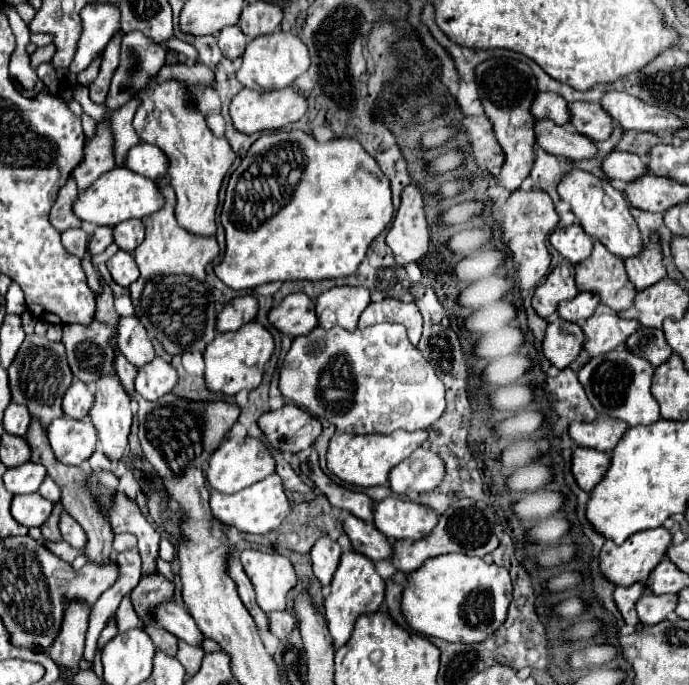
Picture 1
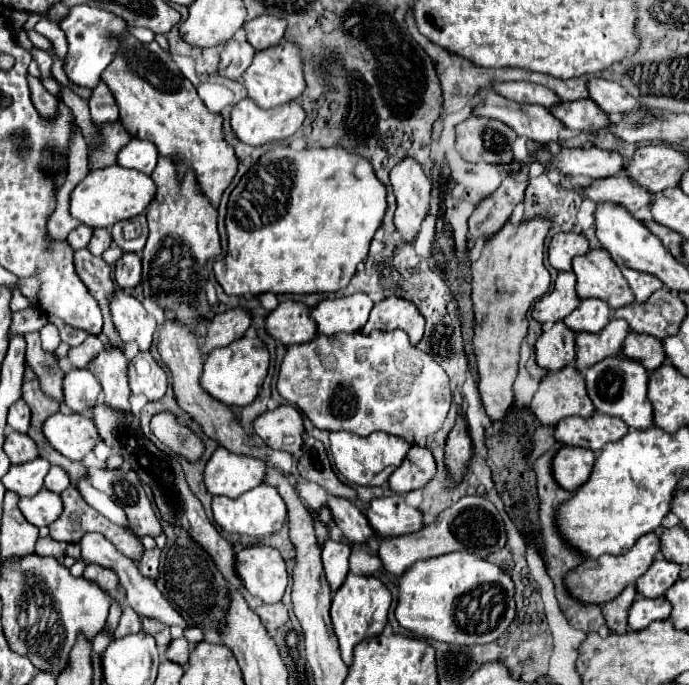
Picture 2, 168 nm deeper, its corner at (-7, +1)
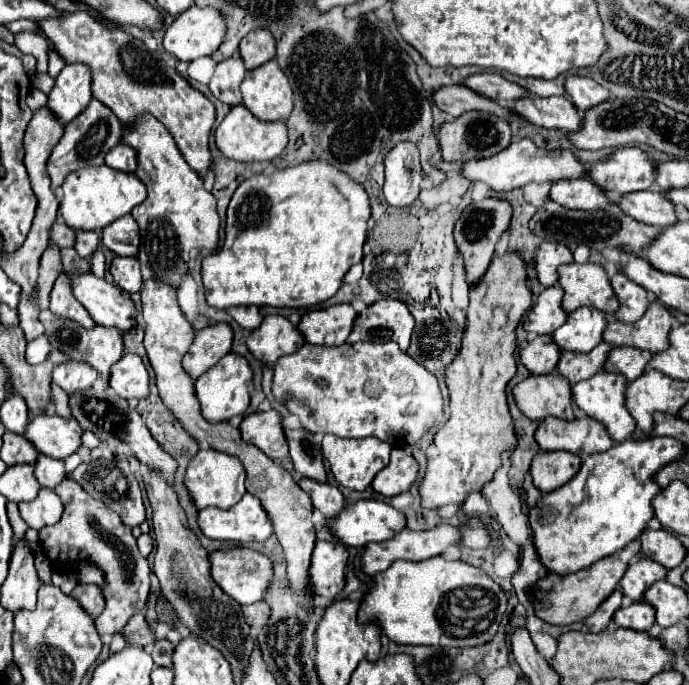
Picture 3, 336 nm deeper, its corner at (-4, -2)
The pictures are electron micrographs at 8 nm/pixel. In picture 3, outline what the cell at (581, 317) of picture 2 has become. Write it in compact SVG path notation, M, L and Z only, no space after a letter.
M579 307L577 311L569 313L567 323L553 333L555 343L563 351L591 351L603 335L607 327L607 313L595 307Z

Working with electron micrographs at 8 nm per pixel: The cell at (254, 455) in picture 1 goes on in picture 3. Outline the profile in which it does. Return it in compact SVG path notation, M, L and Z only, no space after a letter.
M205 447L189 463L187 473L185 473L185 487L189 489L197 509L205 509L205 507L229 509L245 493L245 469L243 469L243 463L239 459L227 455L227 453Z

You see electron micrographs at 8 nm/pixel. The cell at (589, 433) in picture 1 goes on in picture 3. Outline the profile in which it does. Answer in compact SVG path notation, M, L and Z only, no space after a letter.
M547 417L535 431L535 439L543 451L565 449L583 455L607 451L613 445L607 427L591 417L573 419L569 423L557 417Z

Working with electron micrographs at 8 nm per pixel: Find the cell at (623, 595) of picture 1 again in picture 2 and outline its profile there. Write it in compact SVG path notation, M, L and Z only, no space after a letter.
M630 584L628 588L622 590L620 596L616 596L612 602L604 604L602 606L602 616L606 620L606 626L616 632L616 634L624 634L628 624L626 624L626 618L628 618L628 608L632 606L636 598L636 588Z

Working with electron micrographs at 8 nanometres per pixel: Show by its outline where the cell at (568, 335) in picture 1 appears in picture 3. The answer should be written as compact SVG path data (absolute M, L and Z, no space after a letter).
M551 335L535 337L523 351L521 361L533 375L545 375L555 371L561 357L561 349L555 345Z

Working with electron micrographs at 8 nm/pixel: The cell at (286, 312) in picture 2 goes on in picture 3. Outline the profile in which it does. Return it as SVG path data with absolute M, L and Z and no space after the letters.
M267 315L259 329L255 329L249 339L247 347L251 353L263 363L275 363L279 357L295 353L303 347L305 337L301 335L299 327L291 323L283 315Z

